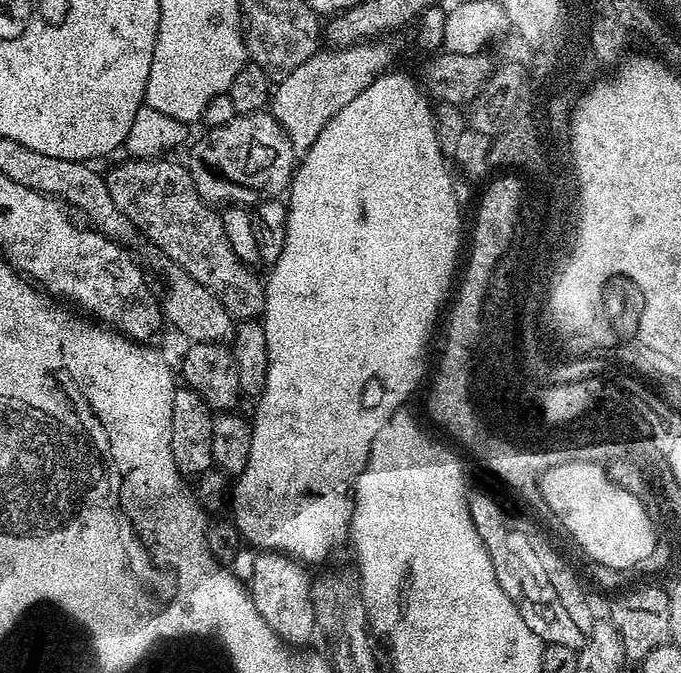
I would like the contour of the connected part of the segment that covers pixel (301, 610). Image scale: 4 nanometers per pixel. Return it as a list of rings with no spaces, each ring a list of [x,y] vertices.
[[[260,550],[255,555],[252,560],[250,591],[258,614],[262,614],[266,626],[270,626],[270,630],[274,630],[274,634],[285,644],[304,646],[300,644],[306,643],[312,632],[317,631],[316,615],[312,605],[312,584],[304,573],[307,572],[305,565],[282,552]]]

